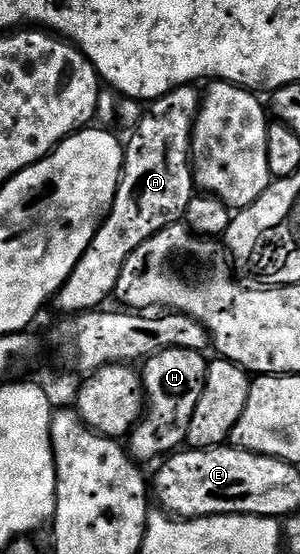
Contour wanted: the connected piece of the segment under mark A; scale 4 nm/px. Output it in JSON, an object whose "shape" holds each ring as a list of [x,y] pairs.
{"shape":[[[188,86],[186,88],[174,88],[169,94],[165,94],[159,100],[154,101],[150,105],[151,108],[147,112],[147,117],[140,122],[135,128],[135,133],[131,136],[131,141],[126,141],[125,151],[123,153],[123,178],[119,182],[119,189],[117,190],[117,198],[113,202],[110,214],[107,219],[99,226],[99,232],[93,238],[93,242],[85,250],[85,254],[81,258],[81,262],[77,262],[77,266],[73,270],[73,274],[69,274],[69,278],[65,282],[65,286],[61,286],[61,290],[56,294],[53,301],[53,308],[57,311],[63,312],[64,317],[70,318],[73,316],[80,316],[83,312],[94,312],[102,309],[103,304],[107,299],[112,299],[115,287],[117,286],[117,278],[121,278],[121,270],[125,266],[125,262],[129,258],[129,254],[133,254],[133,250],[137,250],[137,246],[144,244],[149,238],[153,238],[153,234],[157,234],[161,230],[165,230],[171,224],[178,224],[182,221],[185,210],[189,206],[189,202],[195,195],[197,189],[195,187],[195,173],[191,170],[191,132],[195,128],[195,120],[199,116],[199,105],[201,103],[201,92],[198,92],[198,87]]]}

